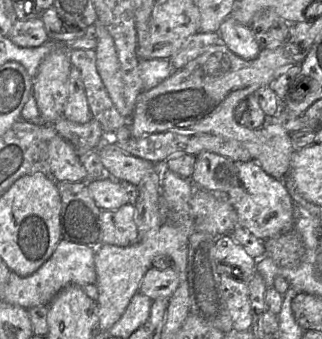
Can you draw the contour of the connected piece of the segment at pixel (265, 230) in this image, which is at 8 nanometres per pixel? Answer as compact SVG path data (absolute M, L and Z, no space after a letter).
M253 160L236 162L237 185L226 195L234 207L238 226L260 240L267 240L294 230L294 202L281 179L269 176Z

